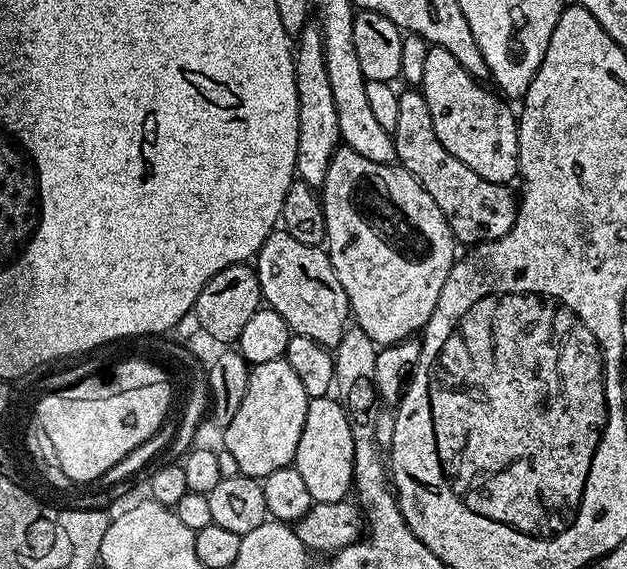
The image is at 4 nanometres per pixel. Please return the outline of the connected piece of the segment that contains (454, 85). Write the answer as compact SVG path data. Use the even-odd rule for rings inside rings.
M440 45L429 48L422 92L430 107L432 130L438 143L442 143L454 159L462 159L470 171L482 175L482 179L499 185L515 182L520 172L517 114L507 100L480 85L483 84L471 77L450 51Z

